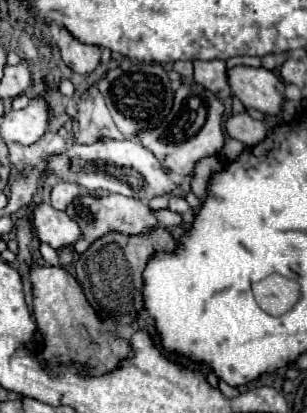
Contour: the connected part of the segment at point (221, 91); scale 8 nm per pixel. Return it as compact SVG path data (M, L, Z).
M197 60L193 62L193 68L195 68L193 82L199 82L203 88L215 92L221 100L231 98L233 92L227 82L227 66L223 60L211 60L211 62Z

